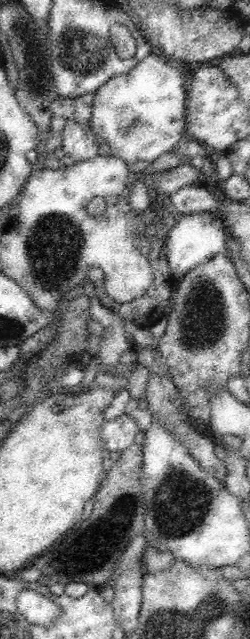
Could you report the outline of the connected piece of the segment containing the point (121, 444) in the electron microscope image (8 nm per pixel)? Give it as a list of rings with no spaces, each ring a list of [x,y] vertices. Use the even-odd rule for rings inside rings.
[[[122,414],[114,419],[105,420],[101,431],[102,442],[108,451],[124,451],[134,443],[138,425],[131,414]]]

